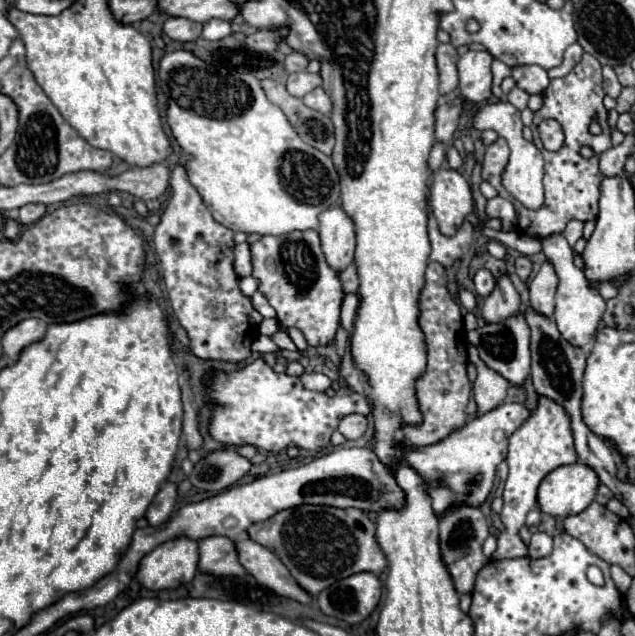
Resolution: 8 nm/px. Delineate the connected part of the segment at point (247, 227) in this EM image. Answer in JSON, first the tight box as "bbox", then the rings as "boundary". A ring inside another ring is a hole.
{"bbox":[157,50,341,236],"boundary":[[[175,50],[175,52],[169,52],[169,54],[165,54],[161,58],[159,70],[157,70],[157,84],[159,84],[159,90],[167,98],[167,124],[171,128],[171,134],[177,140],[181,152],[189,156],[189,160],[183,162],[187,178],[195,186],[199,196],[203,198],[205,206],[213,212],[213,218],[219,224],[223,224],[225,228],[231,228],[233,232],[261,234],[261,236],[265,236],[265,234],[279,236],[279,234],[287,234],[287,232],[293,232],[293,230],[309,230],[309,228],[317,228],[319,226],[319,214],[323,210],[327,210],[329,206],[339,202],[341,186],[339,186],[339,176],[335,172],[335,166],[333,166],[331,158],[325,156],[323,152],[319,152],[317,148],[311,148],[309,144],[305,144],[299,138],[299,134],[293,130],[293,126],[289,124],[289,120],[285,118],[281,108],[267,100],[267,96],[265,96],[265,92],[261,88],[261,82],[251,72],[237,72],[237,70],[227,70],[225,66],[213,66],[213,64],[197,58],[189,50]]]}

